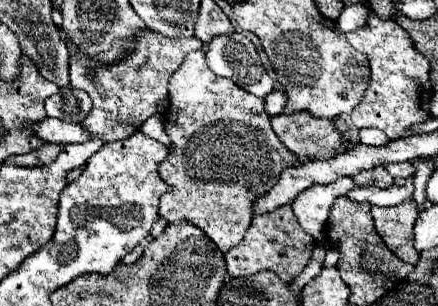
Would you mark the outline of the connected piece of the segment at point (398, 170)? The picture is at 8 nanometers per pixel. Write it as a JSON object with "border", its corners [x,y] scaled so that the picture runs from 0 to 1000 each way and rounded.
{"border":[[[920,529],[920,536],[874,536],[879,556],[902,582],[902,575],[916,575],[916,582],[929,582],[943,569],[943,542],[934,529]]]}

